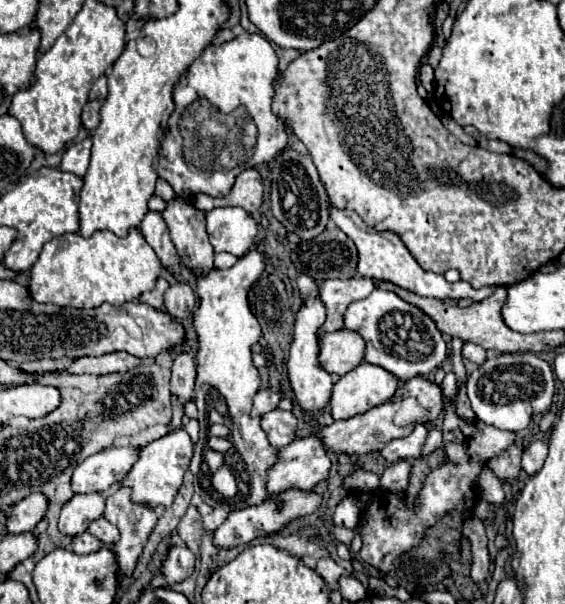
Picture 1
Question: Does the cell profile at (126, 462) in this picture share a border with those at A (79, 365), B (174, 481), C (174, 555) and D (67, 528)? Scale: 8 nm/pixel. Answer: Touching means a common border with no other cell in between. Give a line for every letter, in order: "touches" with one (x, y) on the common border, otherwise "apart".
A: apart
B: touches (131, 466)
C: apart
D: touches (89, 493)

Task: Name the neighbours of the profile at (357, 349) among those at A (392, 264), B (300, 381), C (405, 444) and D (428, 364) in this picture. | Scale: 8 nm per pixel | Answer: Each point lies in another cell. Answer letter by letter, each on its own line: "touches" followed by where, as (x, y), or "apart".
A: apart
B: touches (318, 358)
C: apart
D: touches (361, 338)

